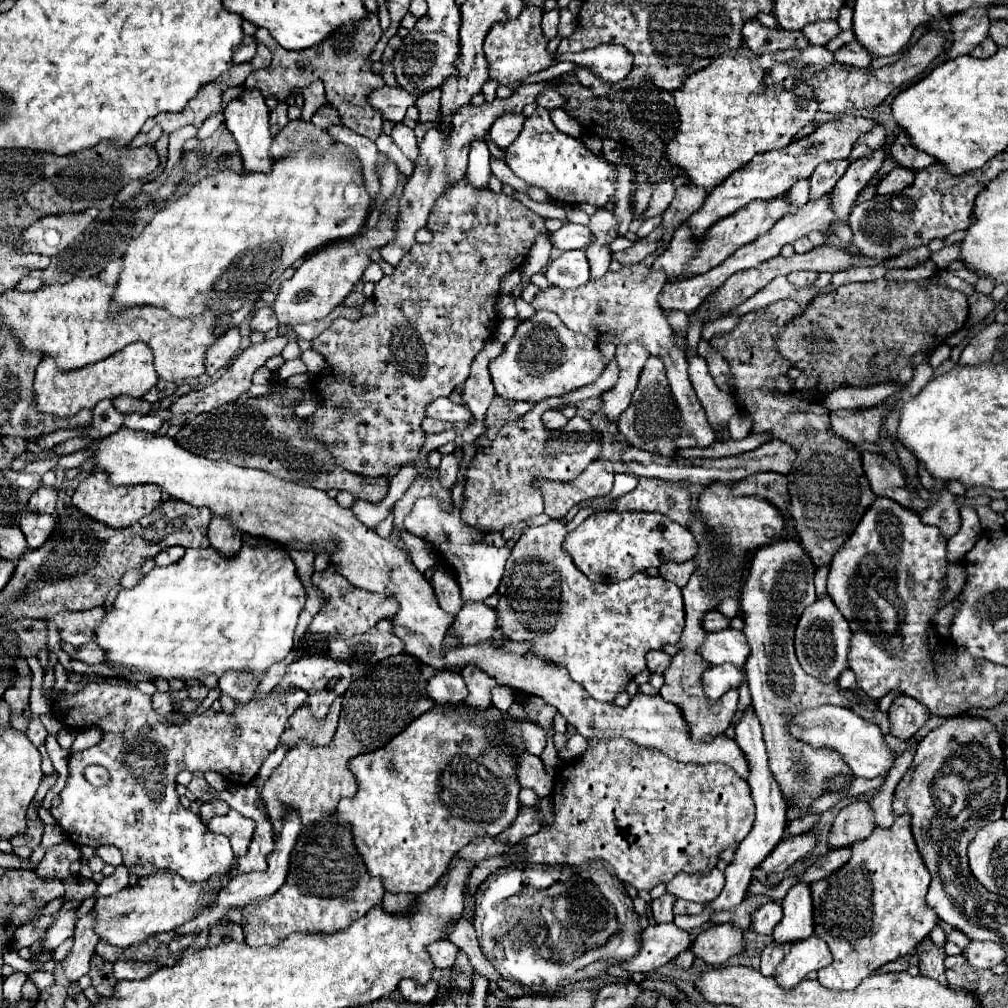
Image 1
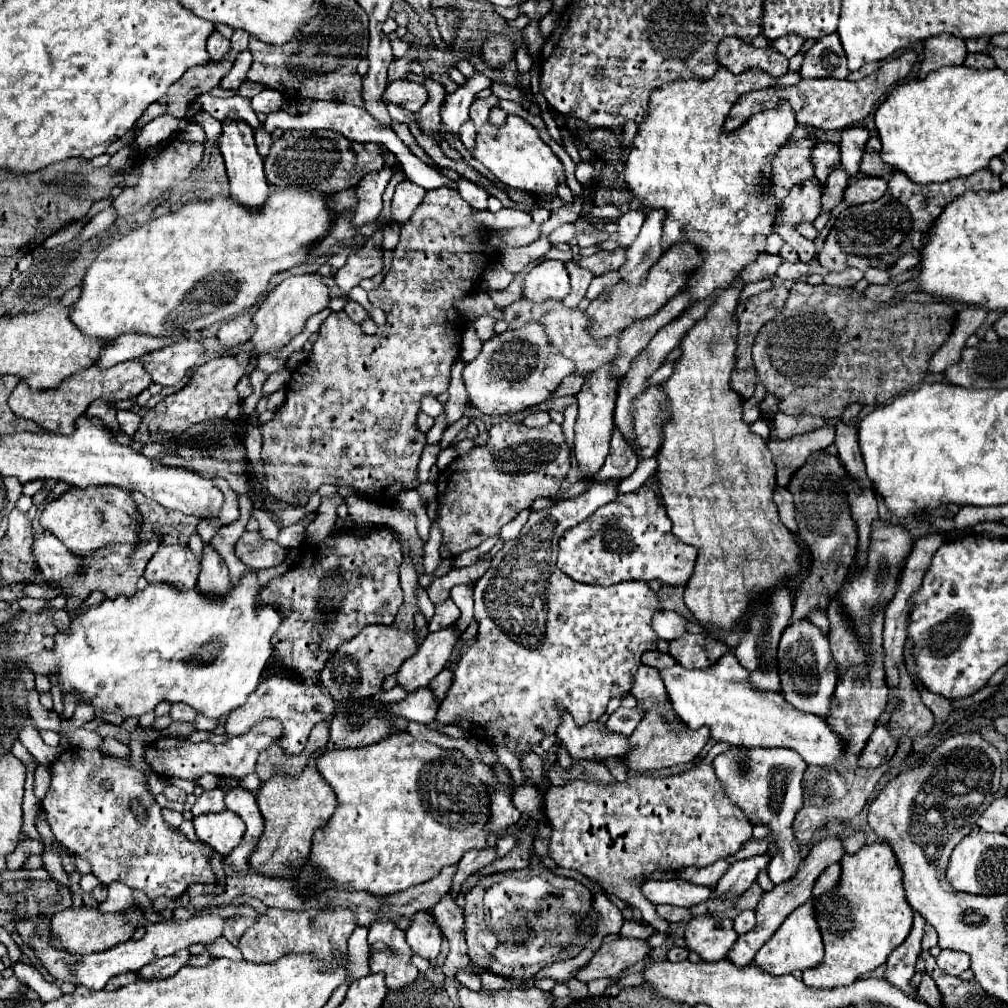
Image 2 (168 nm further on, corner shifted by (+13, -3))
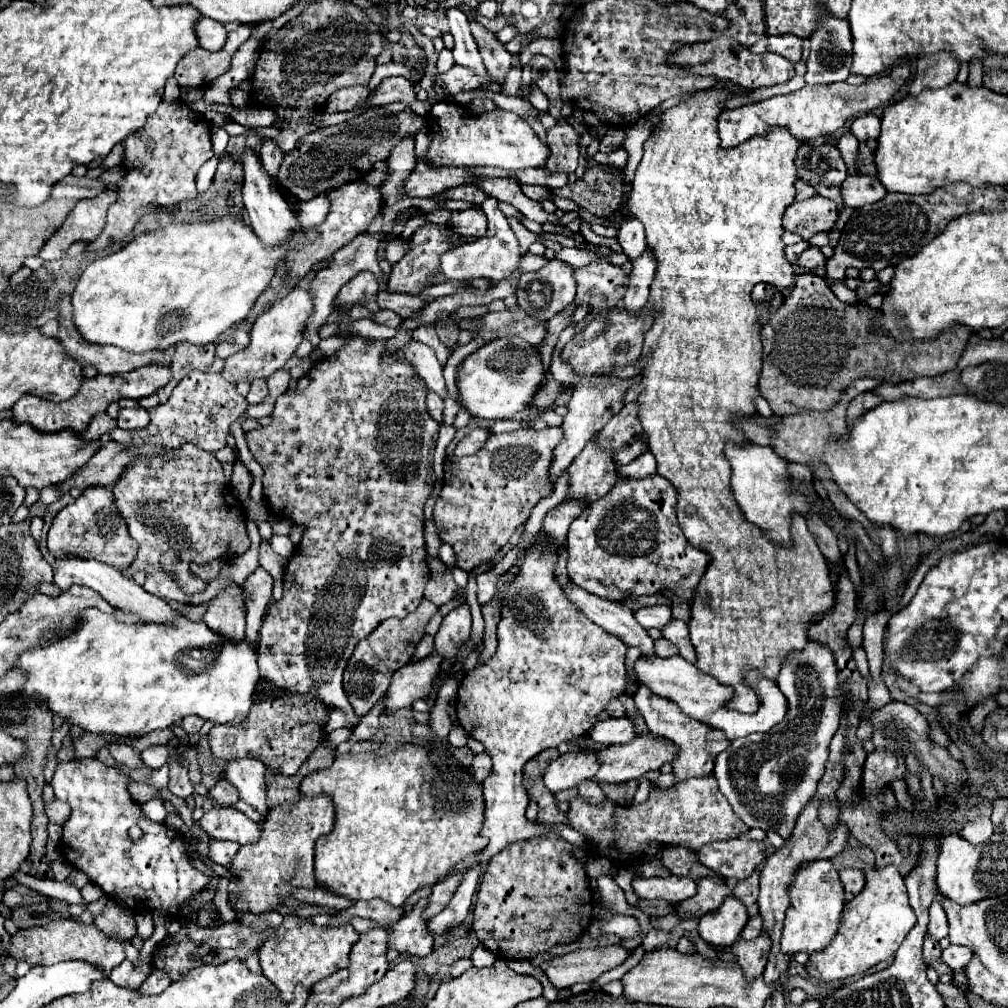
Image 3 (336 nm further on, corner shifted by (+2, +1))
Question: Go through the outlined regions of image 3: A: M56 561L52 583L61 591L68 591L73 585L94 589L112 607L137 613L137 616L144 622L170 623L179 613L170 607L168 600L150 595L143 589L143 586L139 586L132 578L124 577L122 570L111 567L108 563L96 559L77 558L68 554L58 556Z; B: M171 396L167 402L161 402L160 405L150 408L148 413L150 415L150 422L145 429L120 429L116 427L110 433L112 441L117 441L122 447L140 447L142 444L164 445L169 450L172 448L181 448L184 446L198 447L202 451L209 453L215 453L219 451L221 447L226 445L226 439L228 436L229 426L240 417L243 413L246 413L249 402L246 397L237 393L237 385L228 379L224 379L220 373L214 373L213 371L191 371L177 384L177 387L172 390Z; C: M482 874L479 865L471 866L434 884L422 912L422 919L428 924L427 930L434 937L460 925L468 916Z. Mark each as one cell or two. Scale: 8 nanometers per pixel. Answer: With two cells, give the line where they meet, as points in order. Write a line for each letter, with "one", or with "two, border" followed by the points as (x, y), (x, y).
A: one
B: one
C: two, border (464, 870), (449, 902), (428, 923)

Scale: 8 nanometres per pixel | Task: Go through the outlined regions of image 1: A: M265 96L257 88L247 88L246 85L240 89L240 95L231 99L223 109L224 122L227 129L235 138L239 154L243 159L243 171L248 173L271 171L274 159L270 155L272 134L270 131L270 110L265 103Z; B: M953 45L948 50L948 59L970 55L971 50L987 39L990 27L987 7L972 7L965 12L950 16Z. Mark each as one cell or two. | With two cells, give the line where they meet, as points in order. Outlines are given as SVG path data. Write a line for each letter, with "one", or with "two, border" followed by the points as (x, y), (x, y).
A: one
B: one

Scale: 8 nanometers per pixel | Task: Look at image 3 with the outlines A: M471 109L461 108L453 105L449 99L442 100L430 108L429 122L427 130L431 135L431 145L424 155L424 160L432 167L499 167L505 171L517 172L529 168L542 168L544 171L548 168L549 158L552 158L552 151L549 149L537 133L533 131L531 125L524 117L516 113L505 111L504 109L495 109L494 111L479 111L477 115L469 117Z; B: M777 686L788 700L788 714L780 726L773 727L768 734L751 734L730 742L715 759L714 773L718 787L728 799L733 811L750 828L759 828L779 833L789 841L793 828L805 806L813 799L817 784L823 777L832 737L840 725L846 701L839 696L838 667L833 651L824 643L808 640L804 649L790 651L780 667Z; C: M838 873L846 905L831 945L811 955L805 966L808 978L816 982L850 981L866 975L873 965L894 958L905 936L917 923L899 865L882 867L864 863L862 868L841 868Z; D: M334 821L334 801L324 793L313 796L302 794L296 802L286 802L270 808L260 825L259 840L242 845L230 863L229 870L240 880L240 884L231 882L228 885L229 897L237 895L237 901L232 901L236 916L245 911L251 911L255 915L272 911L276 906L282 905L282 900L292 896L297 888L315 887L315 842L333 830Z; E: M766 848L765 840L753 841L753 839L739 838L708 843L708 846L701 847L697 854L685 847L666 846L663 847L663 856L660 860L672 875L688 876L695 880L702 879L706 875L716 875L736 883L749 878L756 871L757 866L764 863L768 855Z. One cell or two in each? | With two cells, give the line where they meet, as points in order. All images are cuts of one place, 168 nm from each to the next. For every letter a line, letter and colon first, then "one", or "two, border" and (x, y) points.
A: one
B: one
C: two, border (862, 868), (864, 885), (853, 898), (846, 902)
D: one
E: two, border (696, 854), (696, 857), (703, 864), (720, 875)

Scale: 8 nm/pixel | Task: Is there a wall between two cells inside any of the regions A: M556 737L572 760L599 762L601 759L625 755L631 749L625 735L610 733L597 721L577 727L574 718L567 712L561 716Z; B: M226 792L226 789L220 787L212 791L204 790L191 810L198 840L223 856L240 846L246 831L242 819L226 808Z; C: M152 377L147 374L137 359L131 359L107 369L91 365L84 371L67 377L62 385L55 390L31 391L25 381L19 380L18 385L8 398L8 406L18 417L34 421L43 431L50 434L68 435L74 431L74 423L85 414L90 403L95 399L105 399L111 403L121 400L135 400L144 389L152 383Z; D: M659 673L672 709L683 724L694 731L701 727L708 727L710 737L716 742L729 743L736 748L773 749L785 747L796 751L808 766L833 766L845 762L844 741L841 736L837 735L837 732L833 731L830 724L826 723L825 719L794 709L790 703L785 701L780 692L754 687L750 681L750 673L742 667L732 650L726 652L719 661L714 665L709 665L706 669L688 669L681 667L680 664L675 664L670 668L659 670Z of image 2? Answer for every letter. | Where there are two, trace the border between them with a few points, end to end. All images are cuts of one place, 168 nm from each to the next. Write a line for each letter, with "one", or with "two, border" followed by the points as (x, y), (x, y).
A: one
B: two, border (226, 808), (218, 811), (204, 812), (193, 817)
C: one
D: one

